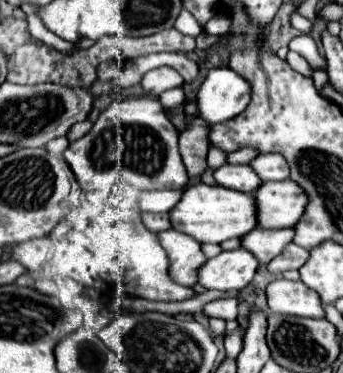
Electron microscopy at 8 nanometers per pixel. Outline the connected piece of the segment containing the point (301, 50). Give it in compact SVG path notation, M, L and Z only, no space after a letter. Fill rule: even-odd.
M309 35L295 37L295 39L289 43L289 49L291 49L291 51L297 51L299 55L303 55L303 57L309 61L309 65L311 65L313 69L325 67L321 55L317 53L317 45L315 45L315 41L313 41Z

